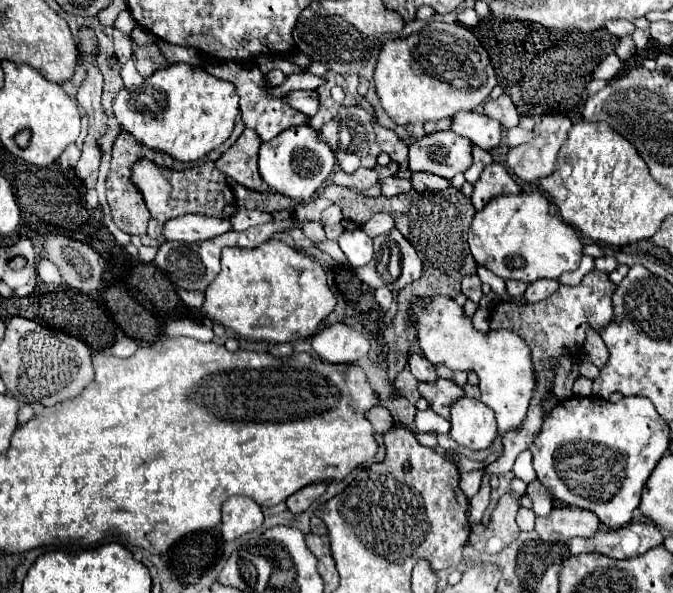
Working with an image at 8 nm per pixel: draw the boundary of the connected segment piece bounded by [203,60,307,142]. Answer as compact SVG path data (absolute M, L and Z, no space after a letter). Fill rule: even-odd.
M209 60L203 64L203 68L217 76L217 78L223 78L227 82L235 82L237 86L237 92L241 96L241 116L243 116L243 122L245 126L253 128L261 140L271 140L275 138L279 132L291 128L291 126L299 126L299 124L305 124L307 122L307 116L303 116L301 112L295 112L293 108L287 108L287 104L283 104L283 98L269 98L265 94L265 84L263 84L263 74L257 66L245 66L245 64L239 64L239 62L215 62L215 60Z

